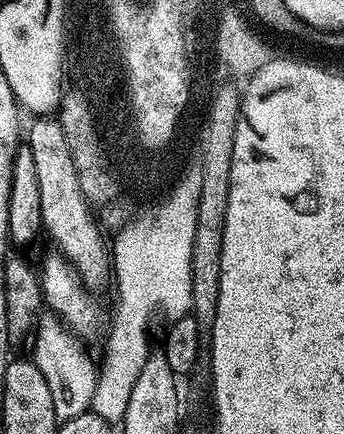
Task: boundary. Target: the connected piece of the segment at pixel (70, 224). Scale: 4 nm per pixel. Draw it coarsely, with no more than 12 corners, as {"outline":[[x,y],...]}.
{"outline":[[57,116],[28,144],[46,233],[92,287],[112,253],[80,191]]}

